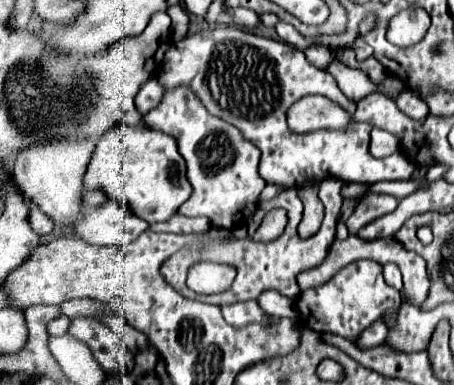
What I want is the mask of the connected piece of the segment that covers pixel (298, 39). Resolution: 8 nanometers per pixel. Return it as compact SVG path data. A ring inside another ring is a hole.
M279 22L279 24L275 26L275 30L277 30L277 34L279 34L279 38L281 38L283 42L289 42L291 46L295 46L295 48L299 48L299 50L305 50L305 48L309 46L309 38L301 36L301 34L295 30L295 26L291 26L291 24L287 24L287 22Z

